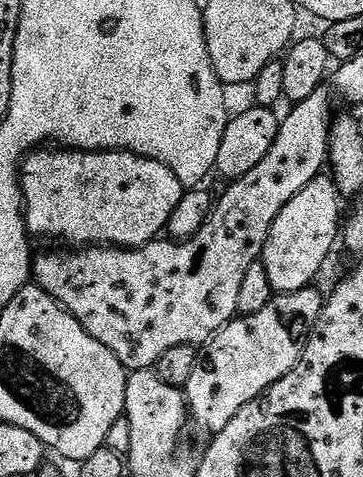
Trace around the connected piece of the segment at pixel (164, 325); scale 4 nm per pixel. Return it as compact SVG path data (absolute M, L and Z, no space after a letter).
M323 84L308 96L308 100L295 102L289 107L286 118L278 123L276 144L248 172L248 176L231 181L217 199L210 218L196 232L196 236L181 240L155 240L146 246L133 248L111 248L91 246L89 248L54 248L51 254L42 254L33 259L33 281L48 296L52 296L77 322L108 352L120 360L127 371L149 370L157 367L160 356L176 344L201 347L209 343L238 314L236 299L244 276L252 263L262 257L262 249L268 240L268 232L280 216L284 204L304 188L313 178L327 169L330 156L330 124L336 117L334 102L330 99L329 85Z

